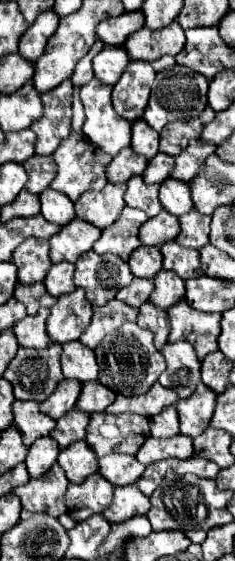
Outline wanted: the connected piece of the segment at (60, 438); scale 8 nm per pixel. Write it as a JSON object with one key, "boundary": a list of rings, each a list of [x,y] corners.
{"boundary":[[[74,408],[72,412],[68,412],[60,420],[56,420],[56,428],[50,432],[50,436],[60,444],[60,448],[66,448],[68,444],[72,444],[76,440],[86,438],[88,424],[90,424],[90,414]]]}

